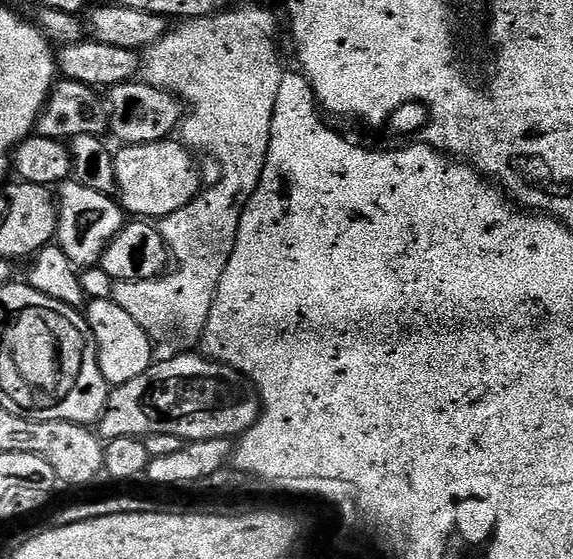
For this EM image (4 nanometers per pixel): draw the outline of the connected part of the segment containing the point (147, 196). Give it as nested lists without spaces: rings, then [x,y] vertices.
[[[175,138],[129,144],[114,153],[115,191],[124,213],[135,218],[158,222],[193,202],[201,191],[199,172],[195,169],[192,149]]]

